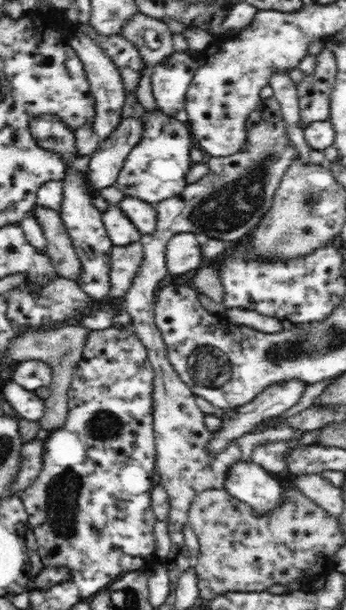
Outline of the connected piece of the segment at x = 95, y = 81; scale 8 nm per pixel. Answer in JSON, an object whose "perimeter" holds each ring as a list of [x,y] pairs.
{"perimeter":[[[72,31],[72,37],[69,38],[69,43],[84,65],[88,82],[90,83],[90,92],[95,98],[96,119],[92,125],[94,134],[105,140],[106,137],[113,133],[119,121],[121,121],[121,109],[124,106],[125,87],[123,87],[123,78],[121,72],[117,70],[115,62],[105,54],[105,50],[87,34]]]}

